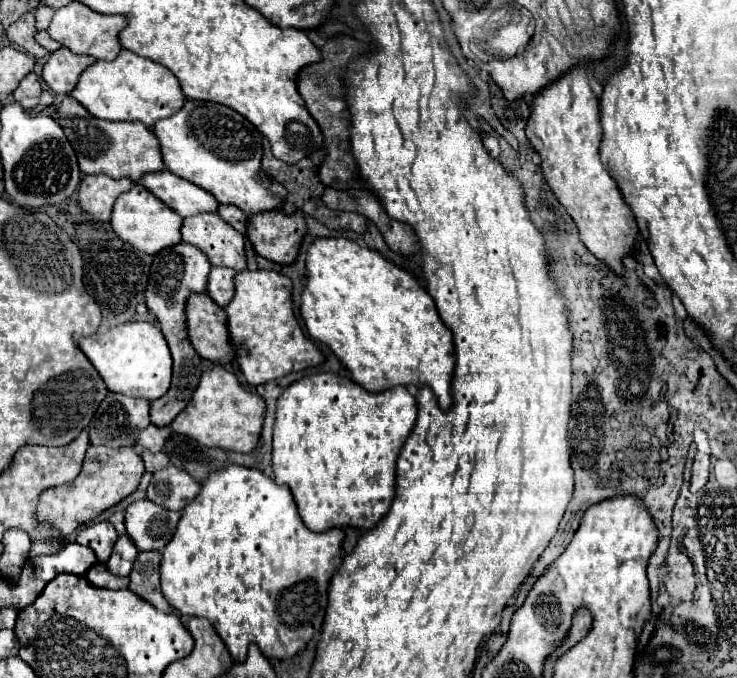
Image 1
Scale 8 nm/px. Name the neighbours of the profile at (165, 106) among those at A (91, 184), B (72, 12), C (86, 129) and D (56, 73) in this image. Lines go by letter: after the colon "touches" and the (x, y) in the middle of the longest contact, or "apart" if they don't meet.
A: apart
B: touches (109, 60)
C: touches (106, 119)
D: touches (80, 75)

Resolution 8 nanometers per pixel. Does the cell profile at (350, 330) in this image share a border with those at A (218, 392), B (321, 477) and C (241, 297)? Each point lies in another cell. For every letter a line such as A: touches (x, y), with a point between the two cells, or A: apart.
A: apart
B: touches (371, 390)
C: touches (312, 339)

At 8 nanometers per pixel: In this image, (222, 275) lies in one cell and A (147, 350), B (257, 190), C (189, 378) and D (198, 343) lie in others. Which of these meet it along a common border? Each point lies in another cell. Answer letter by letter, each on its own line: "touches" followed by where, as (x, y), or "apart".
A: apart
B: apart
C: touches (207, 278)
D: touches (213, 300)

